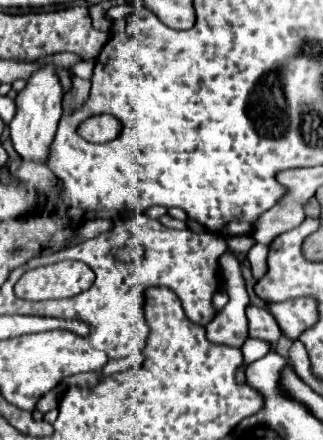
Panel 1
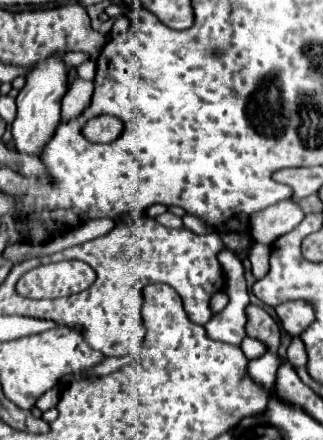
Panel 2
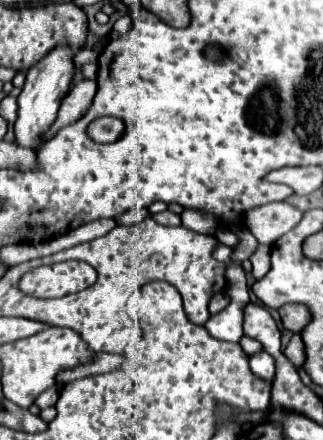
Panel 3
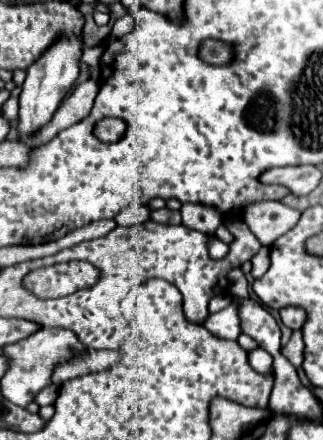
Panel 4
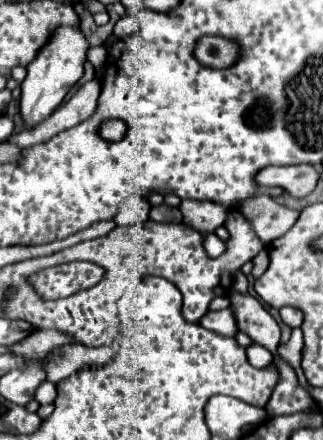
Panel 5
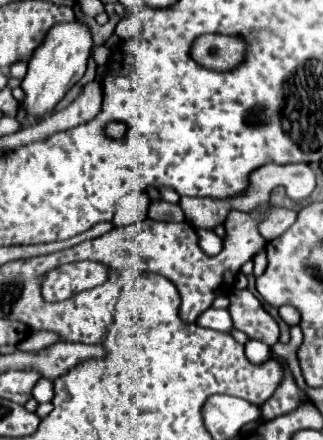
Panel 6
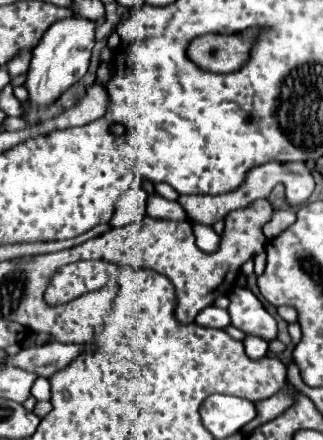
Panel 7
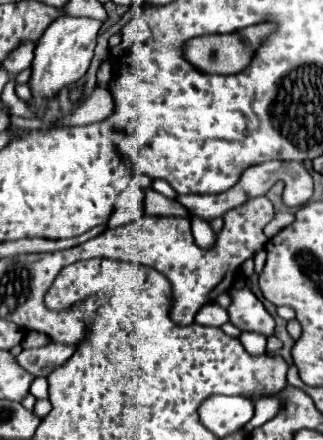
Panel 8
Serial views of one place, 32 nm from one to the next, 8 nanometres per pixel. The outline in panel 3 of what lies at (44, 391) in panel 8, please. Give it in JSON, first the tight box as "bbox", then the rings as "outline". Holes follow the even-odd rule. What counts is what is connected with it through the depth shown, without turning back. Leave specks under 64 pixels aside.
{"bbox":[36,386,60,410],"outline":[[[52,386],[52,388],[48,388],[46,392],[42,392],[42,394],[38,396],[36,406],[38,406],[40,410],[42,410],[42,408],[48,408],[48,406],[54,406],[56,400],[58,400],[58,396],[60,396],[60,388],[58,388],[58,386]]]}

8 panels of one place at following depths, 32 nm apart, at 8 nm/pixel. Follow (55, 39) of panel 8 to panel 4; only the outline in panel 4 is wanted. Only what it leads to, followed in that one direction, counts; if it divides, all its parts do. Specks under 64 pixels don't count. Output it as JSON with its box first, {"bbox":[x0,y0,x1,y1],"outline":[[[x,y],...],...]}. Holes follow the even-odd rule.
{"bbox":[18,38,84,140],"outline":[[[78,38],[68,40],[58,40],[54,42],[42,56],[40,60],[36,60],[28,70],[26,70],[26,82],[22,86],[22,94],[20,94],[20,112],[18,112],[18,138],[26,140],[32,134],[36,134],[42,126],[46,126],[54,112],[58,110],[60,102],[68,96],[68,92],[72,90],[78,74],[80,74],[80,54],[82,54],[84,44]]]}

